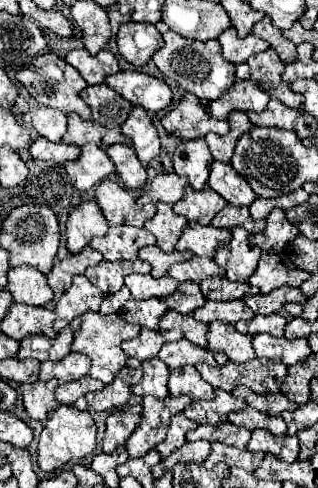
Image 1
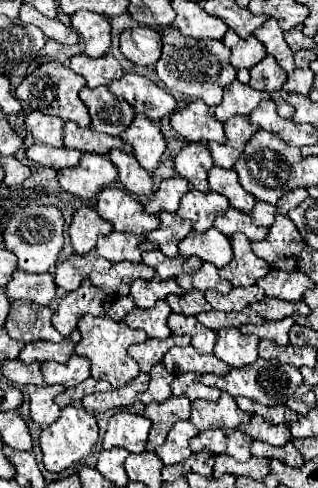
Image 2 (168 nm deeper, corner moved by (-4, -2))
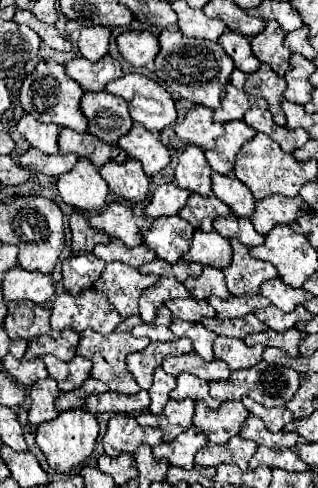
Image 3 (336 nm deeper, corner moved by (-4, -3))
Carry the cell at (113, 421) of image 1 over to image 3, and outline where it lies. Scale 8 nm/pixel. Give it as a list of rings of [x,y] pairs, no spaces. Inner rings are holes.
[[[115,414],[109,420],[109,428],[103,436],[103,448],[107,456],[119,456],[123,452],[137,452],[137,448],[141,444],[149,444],[149,446],[157,446],[161,444],[163,432],[159,432],[159,428],[143,428],[137,424],[137,420],[133,416],[127,414]]]

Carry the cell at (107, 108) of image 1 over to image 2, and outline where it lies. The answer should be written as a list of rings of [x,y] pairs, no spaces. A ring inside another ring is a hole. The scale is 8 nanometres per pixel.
[[[83,87],[81,101],[89,109],[91,127],[99,133],[119,135],[135,117],[133,107],[125,99],[113,95],[107,87]]]

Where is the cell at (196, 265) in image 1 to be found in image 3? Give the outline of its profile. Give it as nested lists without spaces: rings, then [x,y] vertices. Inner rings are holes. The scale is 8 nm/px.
[[[205,266],[203,274],[199,278],[187,278],[183,284],[195,300],[207,300],[213,294],[219,296],[221,300],[227,300],[231,296],[225,286],[223,270],[213,268],[213,266]]]

